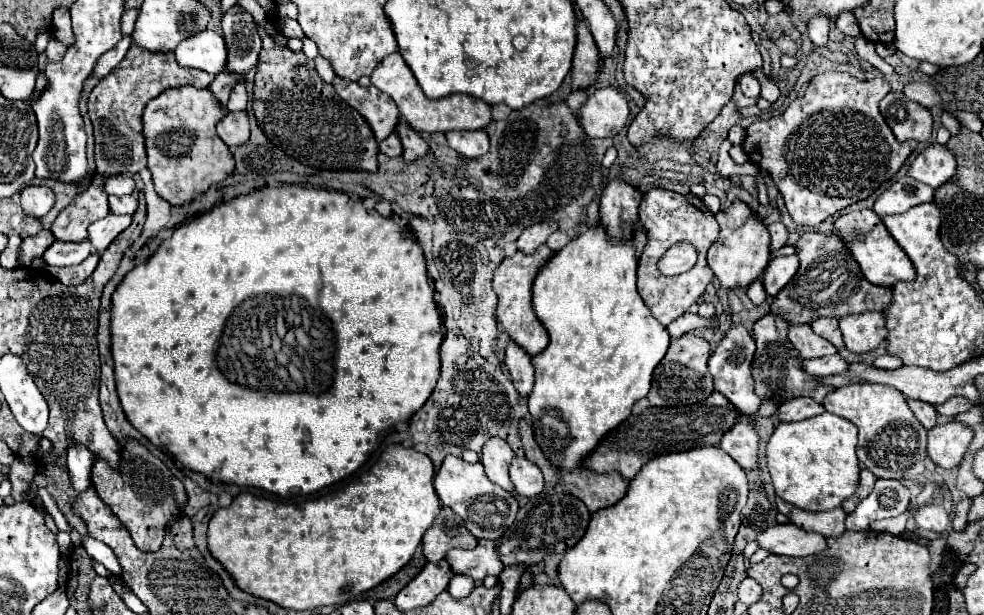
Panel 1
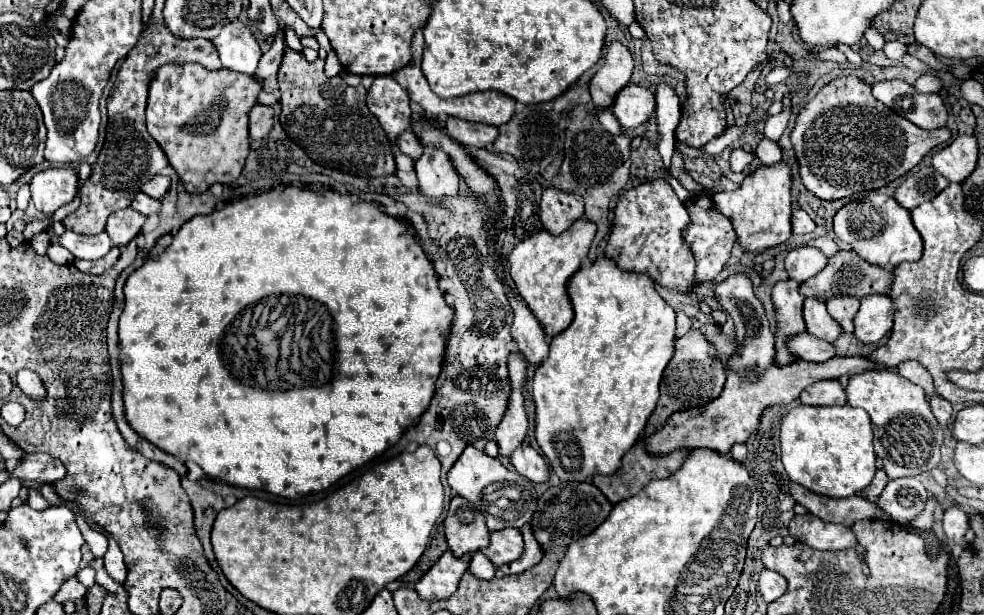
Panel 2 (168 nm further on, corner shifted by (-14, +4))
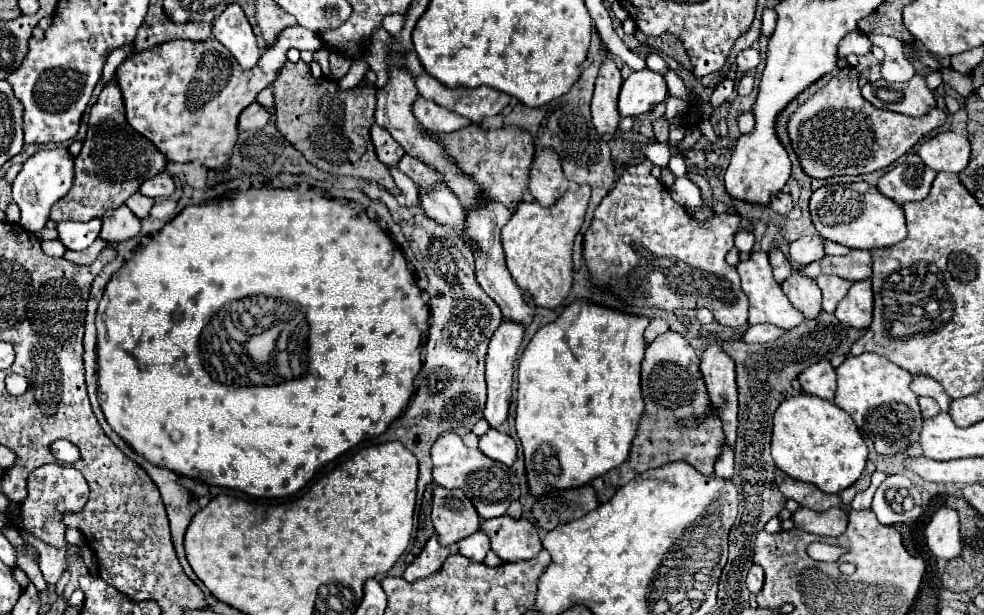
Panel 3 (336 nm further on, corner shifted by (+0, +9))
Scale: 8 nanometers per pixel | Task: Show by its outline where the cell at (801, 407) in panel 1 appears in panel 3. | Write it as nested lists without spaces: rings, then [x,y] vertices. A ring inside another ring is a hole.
[[[822,360],[810,368],[806,368],[798,376],[802,390],[808,394],[814,394],[824,400],[832,400],[836,392],[836,370],[828,360]]]

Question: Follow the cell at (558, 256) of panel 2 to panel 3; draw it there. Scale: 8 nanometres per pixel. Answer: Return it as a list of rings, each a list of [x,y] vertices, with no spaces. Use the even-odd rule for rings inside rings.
[[[590,186],[568,190],[558,204],[542,208],[536,200],[520,202],[512,218],[502,228],[506,266],[516,284],[534,296],[536,306],[560,306],[572,288],[572,242],[578,234],[590,200]]]

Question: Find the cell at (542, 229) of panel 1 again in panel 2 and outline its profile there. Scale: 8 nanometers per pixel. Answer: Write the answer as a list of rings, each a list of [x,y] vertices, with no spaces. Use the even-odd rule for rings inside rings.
[[[546,189],[542,193],[540,203],[540,221],[544,231],[550,235],[560,235],[568,227],[572,227],[574,221],[584,217],[584,201],[578,195],[568,195],[558,189]]]

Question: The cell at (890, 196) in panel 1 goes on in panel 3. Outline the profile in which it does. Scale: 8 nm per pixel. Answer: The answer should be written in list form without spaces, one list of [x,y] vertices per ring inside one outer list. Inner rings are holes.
[[[906,154],[878,180],[878,190],[902,206],[912,200],[924,200],[934,178],[936,172],[918,154]]]

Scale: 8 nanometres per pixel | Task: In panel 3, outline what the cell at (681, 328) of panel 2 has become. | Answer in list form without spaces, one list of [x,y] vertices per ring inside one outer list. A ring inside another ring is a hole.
[[[652,320],[644,332],[644,340],[646,344],[652,344],[660,334],[664,334],[668,330],[668,322],[666,320]]]

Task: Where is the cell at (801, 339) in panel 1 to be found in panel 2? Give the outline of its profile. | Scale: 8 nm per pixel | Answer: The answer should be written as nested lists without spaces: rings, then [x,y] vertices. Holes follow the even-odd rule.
[[[804,299],[804,323],[810,335],[828,343],[834,343],[842,333],[838,323],[828,315],[826,305],[818,299]]]

